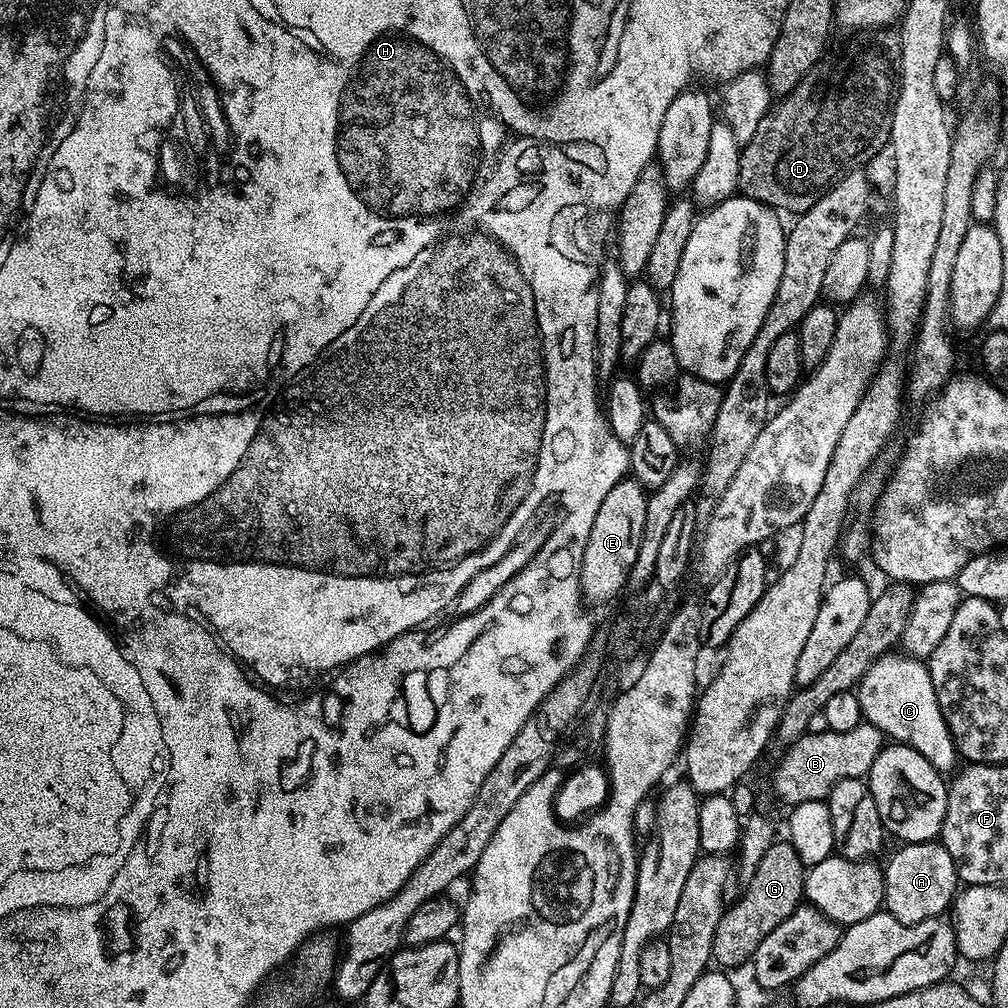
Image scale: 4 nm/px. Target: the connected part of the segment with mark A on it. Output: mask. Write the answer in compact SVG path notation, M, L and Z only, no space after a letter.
M939 842L905 843L882 868L884 874L883 907L898 922L917 924L943 917L957 895L958 877L950 854Z

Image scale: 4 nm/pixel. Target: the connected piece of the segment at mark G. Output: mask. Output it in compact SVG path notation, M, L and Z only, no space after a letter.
M776 840L768 848L754 876L743 889L742 898L723 914L715 927L712 958L717 967L724 970L747 965L762 944L763 938L801 905L804 898L806 865L787 840Z

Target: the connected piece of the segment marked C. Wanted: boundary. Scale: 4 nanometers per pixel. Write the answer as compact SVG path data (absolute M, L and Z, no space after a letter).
M894 655L881 656L859 680L858 695L863 719L883 732L885 737L909 744L922 754L922 758L926 758L926 762L930 762L930 766L948 774L958 761L958 751L936 701L927 663L920 658Z

